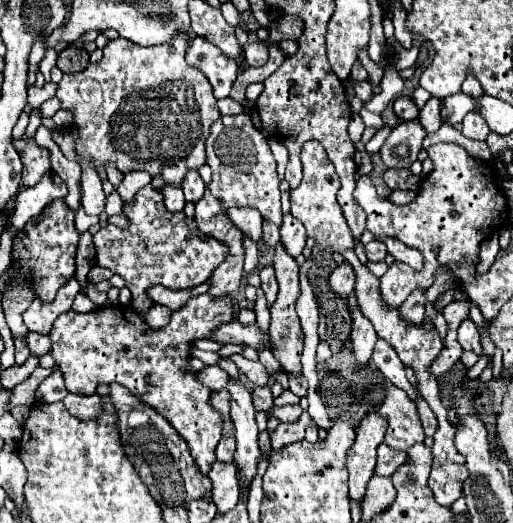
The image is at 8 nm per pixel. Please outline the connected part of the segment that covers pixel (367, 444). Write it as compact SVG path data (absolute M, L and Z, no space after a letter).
M371 410L357 428L355 444L347 450L347 472L349 472L349 498L357 504L361 504L365 486L375 470L375 458L377 458L377 446L383 442L385 434L385 418L377 416L375 410Z

